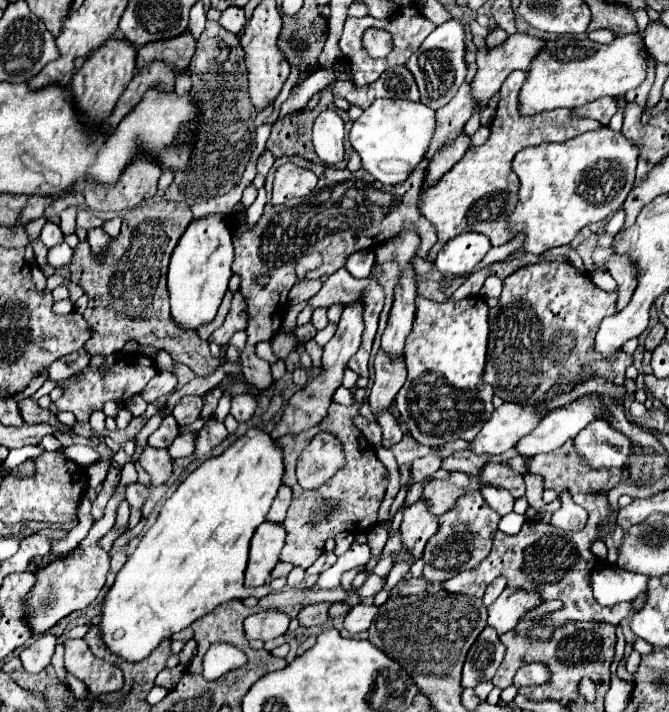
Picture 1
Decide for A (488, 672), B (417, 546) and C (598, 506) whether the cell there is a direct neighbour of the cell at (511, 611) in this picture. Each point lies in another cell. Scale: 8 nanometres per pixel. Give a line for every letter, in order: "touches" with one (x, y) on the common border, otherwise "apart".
A: touches (494, 628)
B: apart
C: touches (527, 588)

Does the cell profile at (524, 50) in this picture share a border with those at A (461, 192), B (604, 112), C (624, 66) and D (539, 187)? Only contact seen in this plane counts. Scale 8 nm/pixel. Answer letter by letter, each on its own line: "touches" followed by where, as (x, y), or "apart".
A: touches (509, 76)
B: apart
C: touches (533, 56)
D: apart

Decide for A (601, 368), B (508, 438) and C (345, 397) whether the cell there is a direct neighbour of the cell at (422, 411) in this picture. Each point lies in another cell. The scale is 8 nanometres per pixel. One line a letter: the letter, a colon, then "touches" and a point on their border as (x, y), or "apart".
A: touches (485, 355)
B: touches (483, 425)
C: apart

